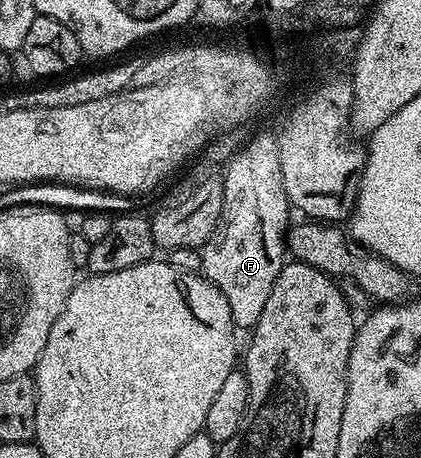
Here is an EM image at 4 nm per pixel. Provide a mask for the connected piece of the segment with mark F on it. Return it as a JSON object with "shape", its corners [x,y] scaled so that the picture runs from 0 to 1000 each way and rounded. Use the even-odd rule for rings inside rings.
{"shape":[[[646,288],[613,290],[546,354],[537,360],[537,386],[527,397],[527,459],[513,487],[513,504],[504,504],[489,533],[477,537],[480,596],[499,620],[513,624],[523,644],[542,653],[542,670],[551,679],[558,712],[599,714],[618,697],[627,679],[627,662],[637,662],[637,642],[646,638],[646,618],[656,618],[656,600],[665,600],[675,563],[682,559],[679,513],[691,489],[694,450],[675,417],[675,382],[665,382],[665,330],[658,297]]]}

